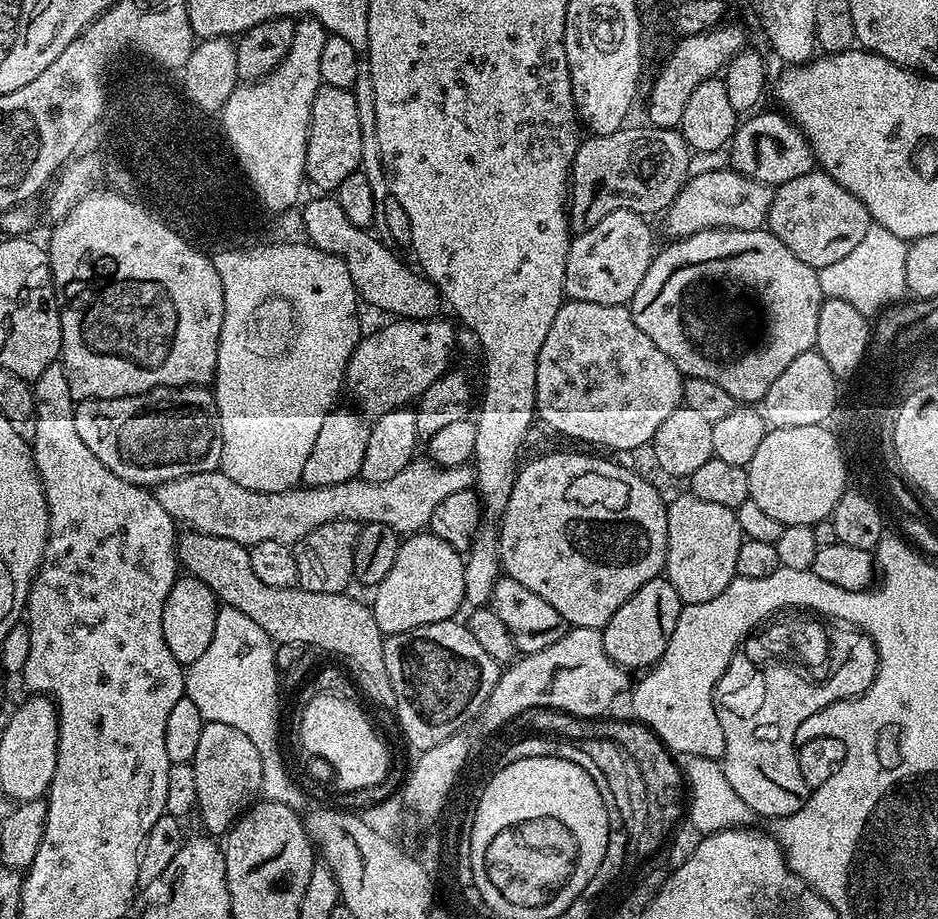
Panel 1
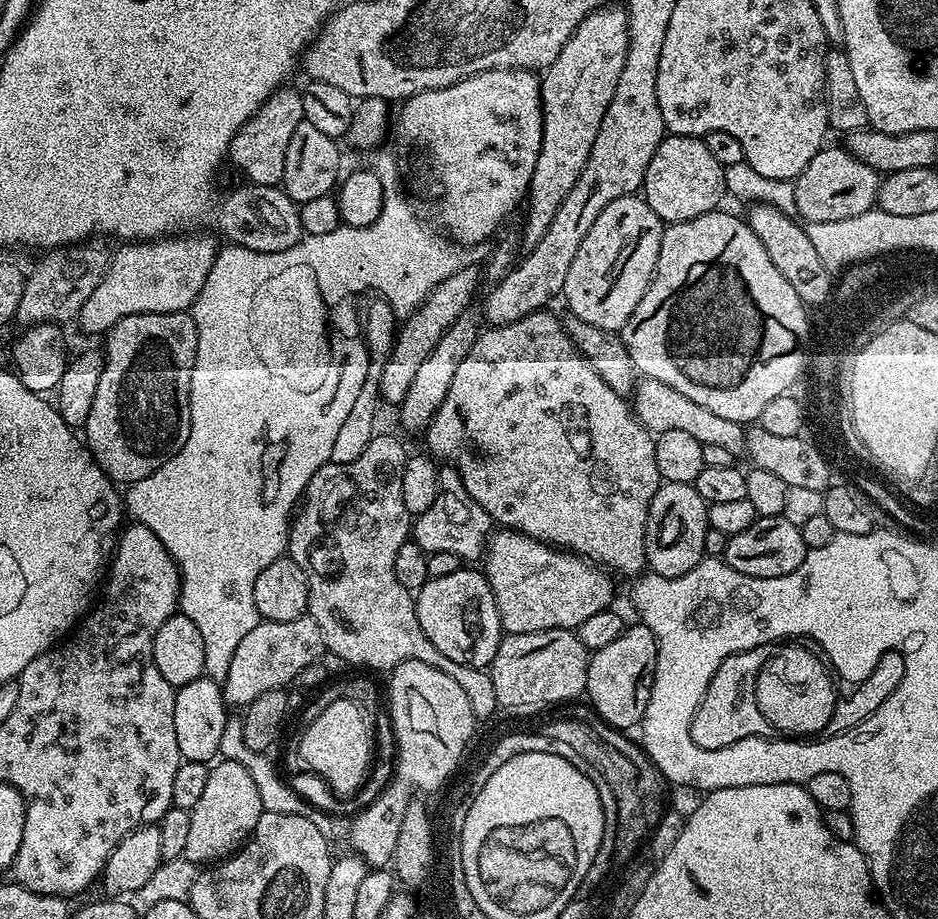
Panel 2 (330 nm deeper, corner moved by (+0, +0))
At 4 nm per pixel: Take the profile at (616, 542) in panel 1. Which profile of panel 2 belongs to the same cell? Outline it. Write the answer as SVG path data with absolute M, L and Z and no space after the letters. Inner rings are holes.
M493 531L486 541L482 571L498 606L501 629L509 636L541 632L547 628L575 630L582 622L586 622L586 618L605 611L611 605L608 603L612 600L613 577L603 567L585 562L574 552L546 544L543 540L535 540L533 536L525 536L523 532Z

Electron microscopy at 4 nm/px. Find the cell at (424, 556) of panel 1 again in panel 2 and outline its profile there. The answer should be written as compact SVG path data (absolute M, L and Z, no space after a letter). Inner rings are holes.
M462 566L454 574L430 578L415 593L418 622L446 658L471 668L487 669L502 639L500 615L483 571Z

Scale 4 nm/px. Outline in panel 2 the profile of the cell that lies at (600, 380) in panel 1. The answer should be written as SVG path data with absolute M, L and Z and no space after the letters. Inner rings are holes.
M647 378L637 379L636 387L630 396L630 407L635 412L636 419L653 434L666 430L682 430L685 434L698 438L698 442L702 445L722 446L724 449L730 450L730 454L734 458L745 455L745 425L730 422L730 418L721 418L718 414L713 414L711 410L706 410L706 406L698 406L698 402L690 402L690 398L686 398L686 394L678 394L678 390L674 390L662 382Z

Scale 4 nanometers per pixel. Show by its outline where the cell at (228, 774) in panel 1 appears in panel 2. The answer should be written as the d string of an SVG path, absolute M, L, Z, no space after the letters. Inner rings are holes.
M221 759L208 770L206 787L198 806L191 810L190 835L186 838L183 859L197 866L212 866L241 851L263 814L262 798L258 798L258 786L250 778L250 770L238 762Z

